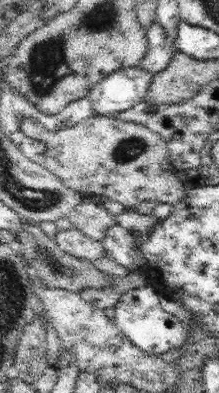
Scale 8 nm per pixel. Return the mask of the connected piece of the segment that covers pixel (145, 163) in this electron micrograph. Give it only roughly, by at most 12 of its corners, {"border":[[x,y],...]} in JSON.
{"border":[[96,114],[44,128],[44,166],[66,187],[126,208],[174,206],[167,143]]}

